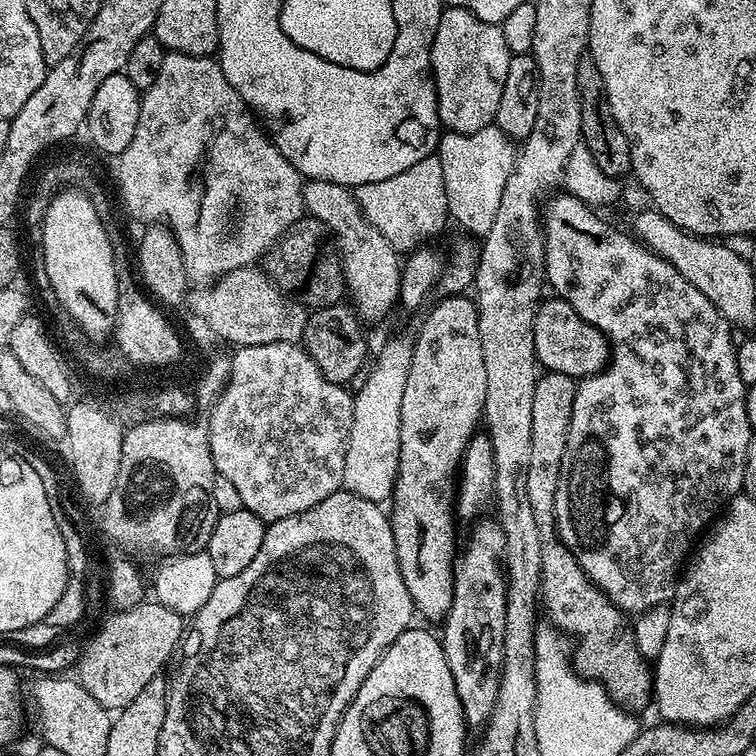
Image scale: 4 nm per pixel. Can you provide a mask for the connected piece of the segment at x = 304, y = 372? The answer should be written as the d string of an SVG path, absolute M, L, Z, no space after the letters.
M270 342L266 346L236 348L233 353L228 384L211 405L212 417L206 420L216 475L227 478L238 490L241 505L265 522L302 514L318 506L322 498L341 491L353 393L345 385L327 380L299 343Z

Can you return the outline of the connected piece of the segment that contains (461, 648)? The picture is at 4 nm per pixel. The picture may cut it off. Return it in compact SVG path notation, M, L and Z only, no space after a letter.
M480 518L471 525L472 533L468 536L468 549L463 549L460 563L455 567L456 585L454 598L448 615L442 621L442 643L446 662L450 666L450 674L454 674L454 682L458 690L458 702L462 702L464 722L469 729L480 730L487 724L494 710L494 702L498 698L500 675L504 665L504 639L506 638L506 602L508 586L506 583L506 534L502 530L499 519L484 520Z

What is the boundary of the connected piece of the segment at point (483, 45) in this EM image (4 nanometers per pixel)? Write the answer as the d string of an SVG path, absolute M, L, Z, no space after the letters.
M445 7L441 11L438 30L432 43L432 77L436 83L440 123L447 131L474 134L474 130L482 130L495 121L498 102L502 102L509 59L510 51L501 25L482 22L482 18L475 16L471 10Z

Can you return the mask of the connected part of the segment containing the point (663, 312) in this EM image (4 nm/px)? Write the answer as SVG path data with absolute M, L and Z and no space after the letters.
M567 194L555 196L553 195L553 200L549 204L547 201L542 208L544 275L547 287L553 288L556 291L553 293L559 299L570 302L570 306L574 306L579 316L590 322L590 326L602 330L610 349L608 367L596 376L583 377L576 386L574 410L566 438L566 454L562 458L556 491L556 535L572 551L578 566L582 566L585 574L608 595L614 606L621 608L625 614L639 614L671 601L682 565L689 559L698 537L705 531L706 526L717 519L721 509L735 496L741 495L748 447L754 438L750 418L746 418L746 386L738 374L736 344L734 339L732 340L734 328L719 312L714 302L706 298L706 294L692 286L662 257L637 243L628 232L629 237L626 233L611 228L600 217L603 215L597 214L589 205Z

